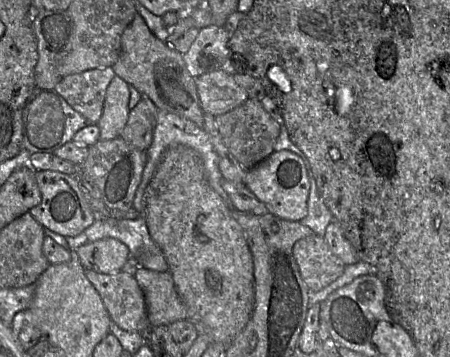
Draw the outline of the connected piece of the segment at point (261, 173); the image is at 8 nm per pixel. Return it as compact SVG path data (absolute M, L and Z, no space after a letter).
M274 151L254 168L245 170L242 184L277 218L299 222L307 215L309 179L306 165L291 151Z

